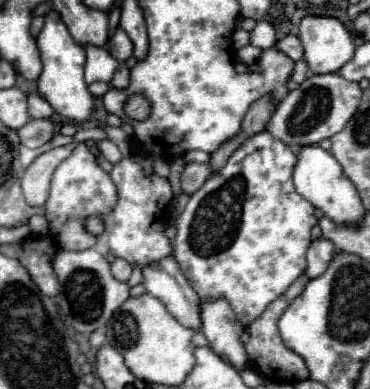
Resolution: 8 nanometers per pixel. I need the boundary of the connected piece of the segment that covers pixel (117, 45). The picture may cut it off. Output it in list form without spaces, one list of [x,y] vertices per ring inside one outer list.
[[[117,27],[113,37],[107,41],[107,49],[117,61],[125,61],[127,57],[133,55],[133,43],[129,41],[127,33],[121,27]]]

